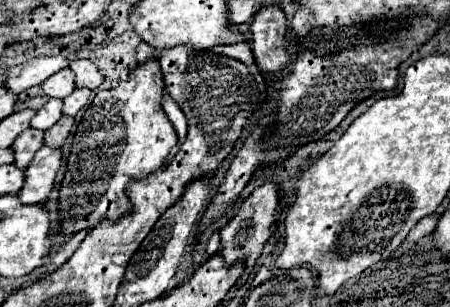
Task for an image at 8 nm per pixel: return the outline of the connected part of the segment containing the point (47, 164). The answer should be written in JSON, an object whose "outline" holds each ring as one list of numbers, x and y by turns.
{"outline":[[43,146,29,168,25,170,25,184,23,190,19,192,19,200,23,204,39,204,47,200,47,196,53,190,55,176,63,164,63,156,59,148,49,148]]}

